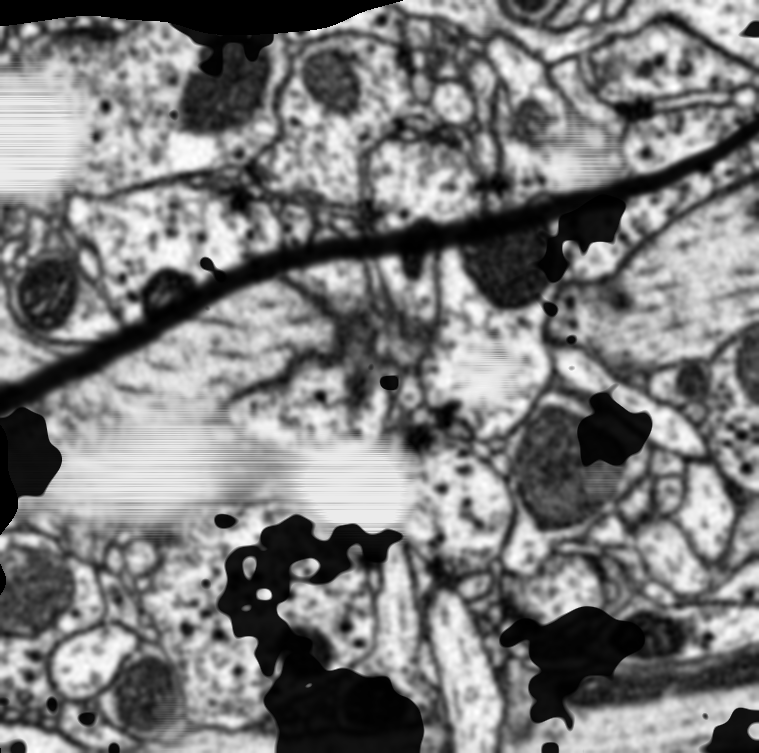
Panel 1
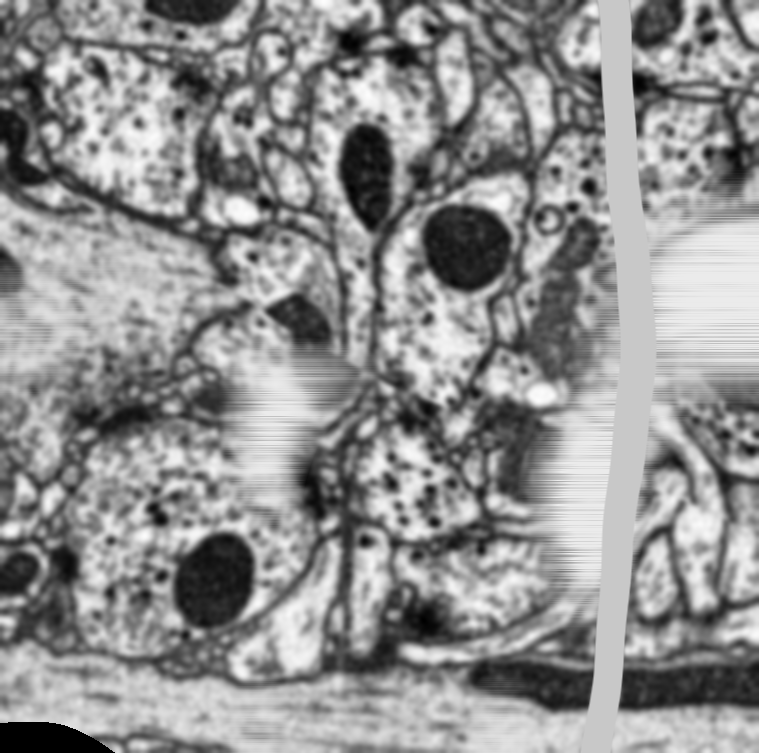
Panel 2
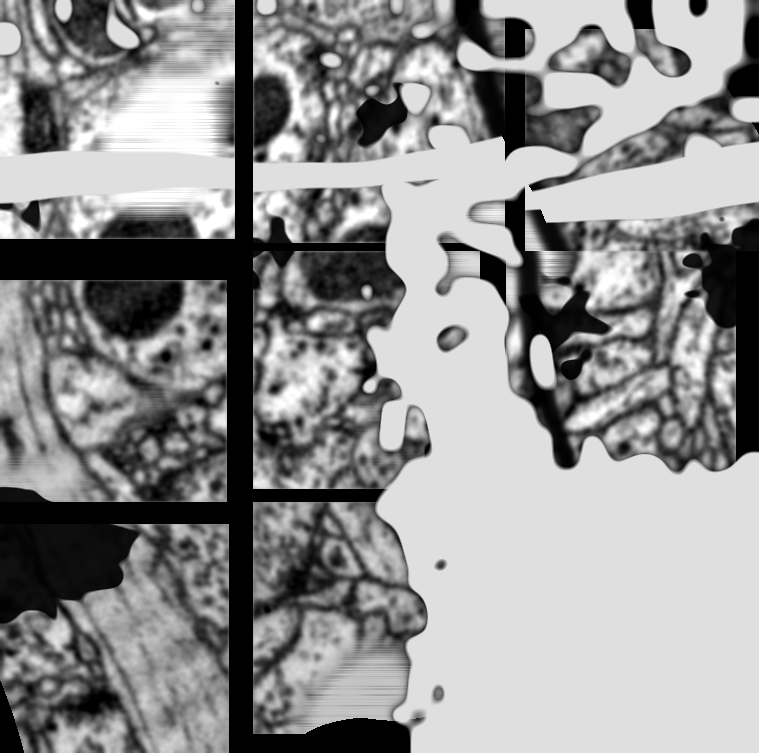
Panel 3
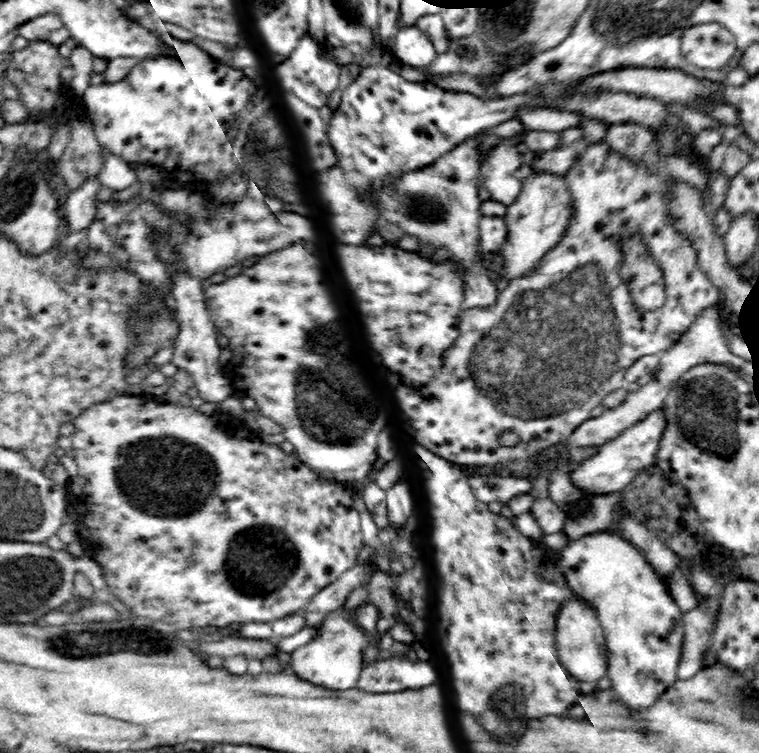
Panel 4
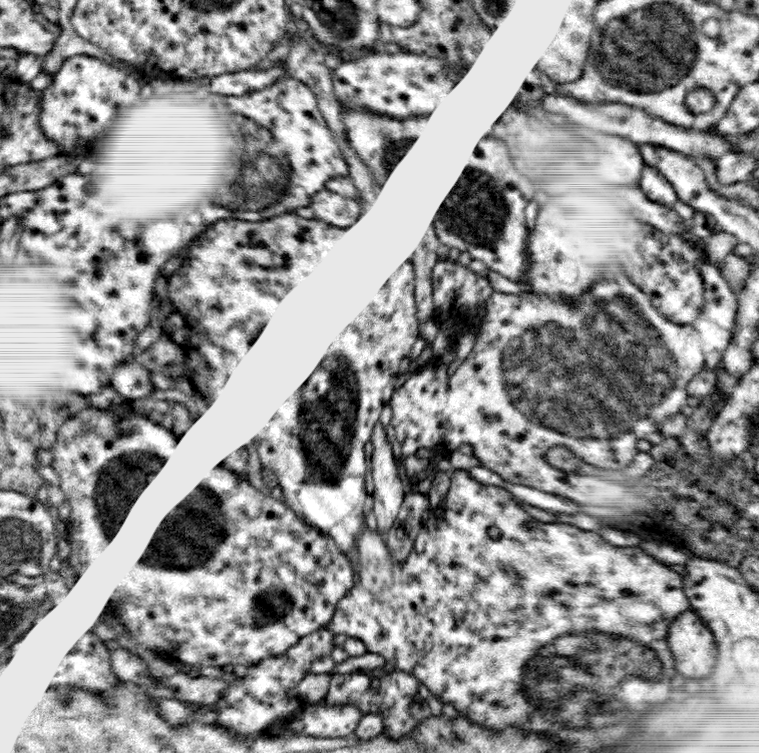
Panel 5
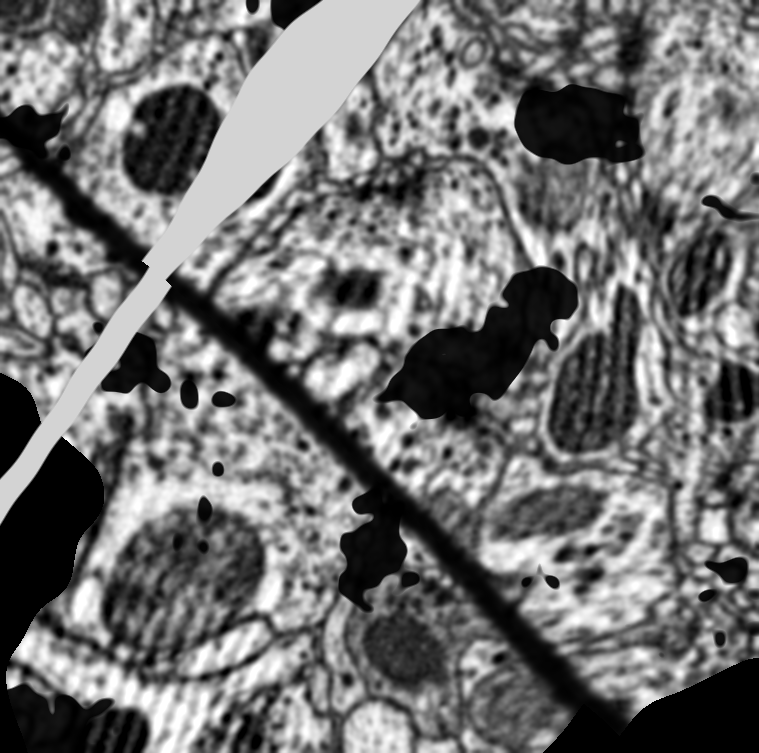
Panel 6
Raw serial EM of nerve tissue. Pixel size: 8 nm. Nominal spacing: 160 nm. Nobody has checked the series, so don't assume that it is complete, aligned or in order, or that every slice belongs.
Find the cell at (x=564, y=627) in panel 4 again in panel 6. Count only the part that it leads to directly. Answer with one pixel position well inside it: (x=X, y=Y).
(x=244, y=641)

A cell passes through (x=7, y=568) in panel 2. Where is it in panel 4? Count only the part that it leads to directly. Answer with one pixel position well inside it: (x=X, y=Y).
(x=9, y=583)

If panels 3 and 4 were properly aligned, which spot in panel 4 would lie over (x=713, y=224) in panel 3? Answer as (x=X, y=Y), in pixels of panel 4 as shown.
(x=348, y=28)

